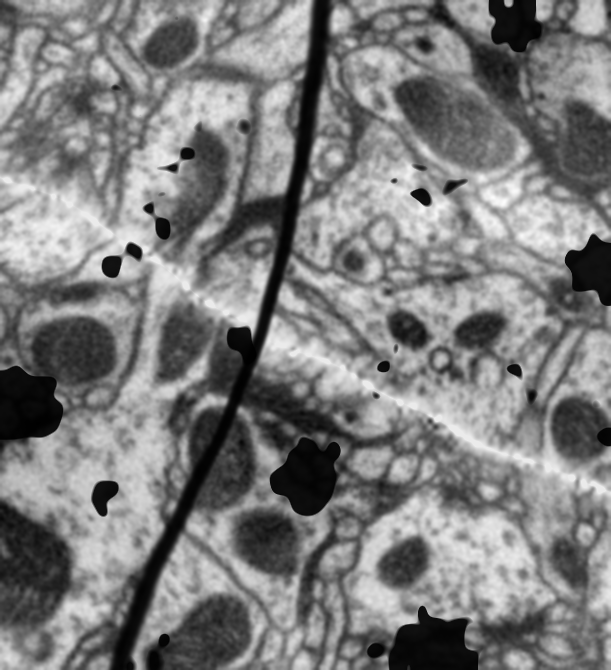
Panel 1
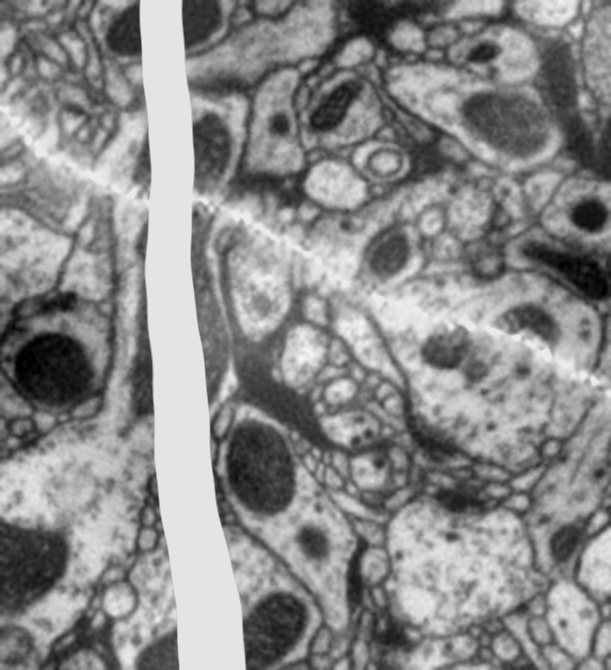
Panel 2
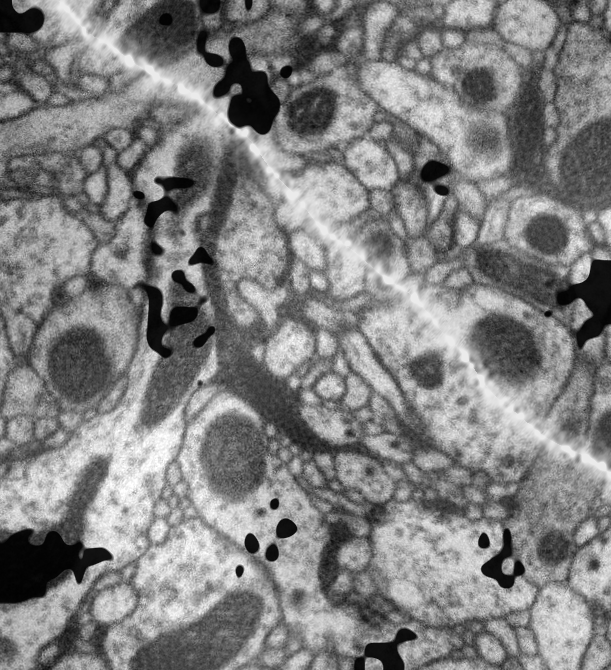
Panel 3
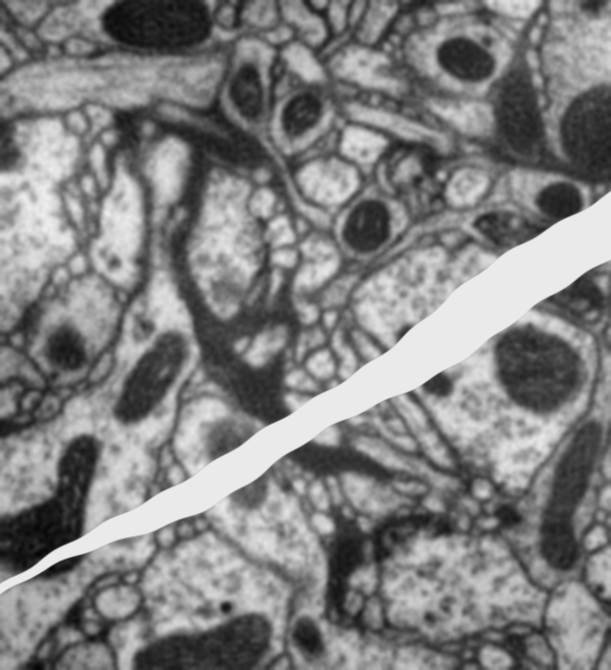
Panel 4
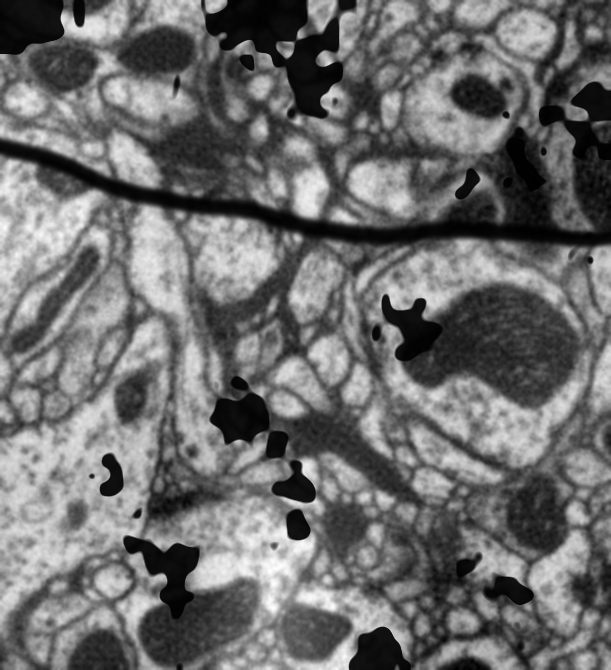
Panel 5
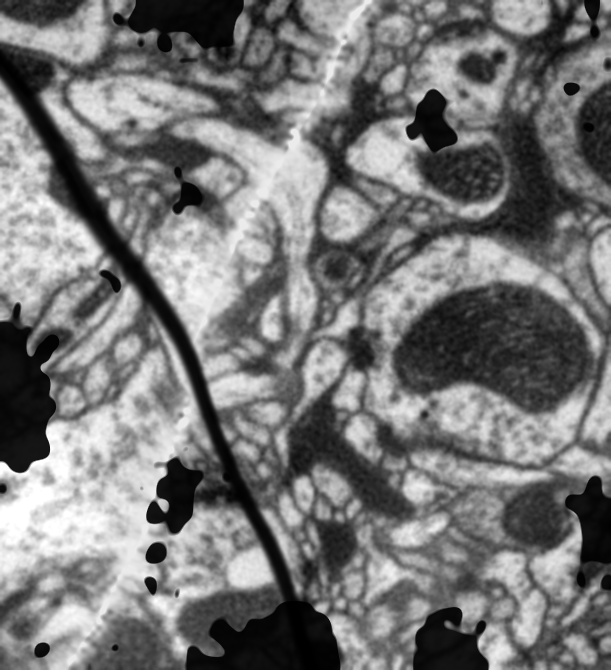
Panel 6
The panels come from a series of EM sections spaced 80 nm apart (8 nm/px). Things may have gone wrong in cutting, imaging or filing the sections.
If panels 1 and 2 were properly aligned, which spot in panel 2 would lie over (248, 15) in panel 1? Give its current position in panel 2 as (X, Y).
(262, 0)

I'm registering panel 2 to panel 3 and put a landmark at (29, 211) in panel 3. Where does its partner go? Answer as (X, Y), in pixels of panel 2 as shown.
(7, 221)

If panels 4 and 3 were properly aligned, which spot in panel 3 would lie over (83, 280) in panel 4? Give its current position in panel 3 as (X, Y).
(97, 293)

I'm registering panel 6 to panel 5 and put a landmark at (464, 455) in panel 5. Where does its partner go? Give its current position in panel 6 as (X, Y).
(461, 456)

